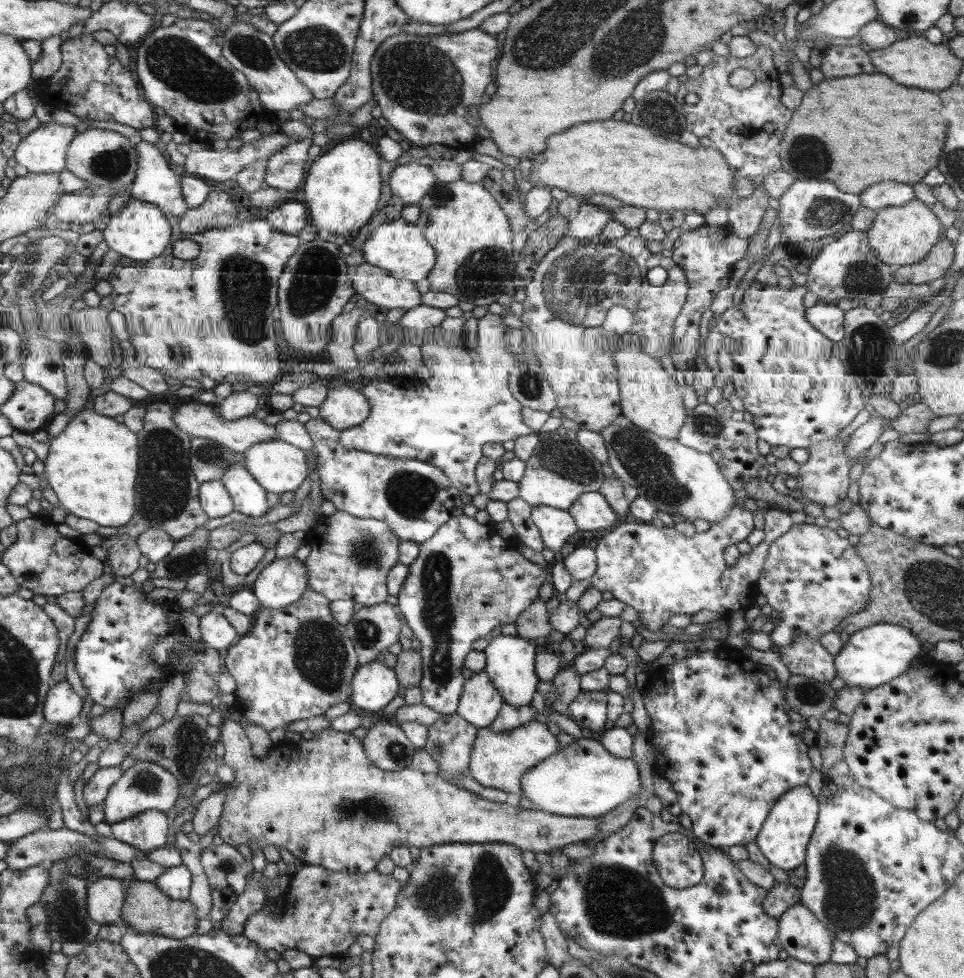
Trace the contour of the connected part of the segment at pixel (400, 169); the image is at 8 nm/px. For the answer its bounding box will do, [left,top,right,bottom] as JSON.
[389,162,435,206]

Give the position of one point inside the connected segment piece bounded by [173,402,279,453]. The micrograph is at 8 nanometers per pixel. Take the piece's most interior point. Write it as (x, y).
(200, 420)

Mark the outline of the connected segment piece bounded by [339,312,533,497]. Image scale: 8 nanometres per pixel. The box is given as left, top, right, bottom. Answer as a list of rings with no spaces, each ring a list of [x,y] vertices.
[[[486,313],[478,318],[476,330],[477,346],[466,349],[464,346],[453,347],[444,343],[439,325],[428,328],[419,347],[423,364],[430,371],[430,377],[423,384],[419,382],[393,382],[389,378],[375,378],[363,386],[361,393],[370,405],[370,414],[363,423],[343,430],[339,442],[348,449],[355,449],[371,454],[426,461],[427,464],[442,468],[442,472],[459,492],[470,497],[478,492],[478,483],[474,476],[474,468],[482,456],[482,446],[487,443],[515,440],[518,436],[533,433],[522,422],[522,406],[511,398],[508,387],[510,370],[516,366],[516,360],[505,346],[505,334],[508,327],[501,320],[505,315]]]

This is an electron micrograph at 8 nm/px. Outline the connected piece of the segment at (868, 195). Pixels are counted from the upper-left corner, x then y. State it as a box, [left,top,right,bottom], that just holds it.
[858,182,914,212]

